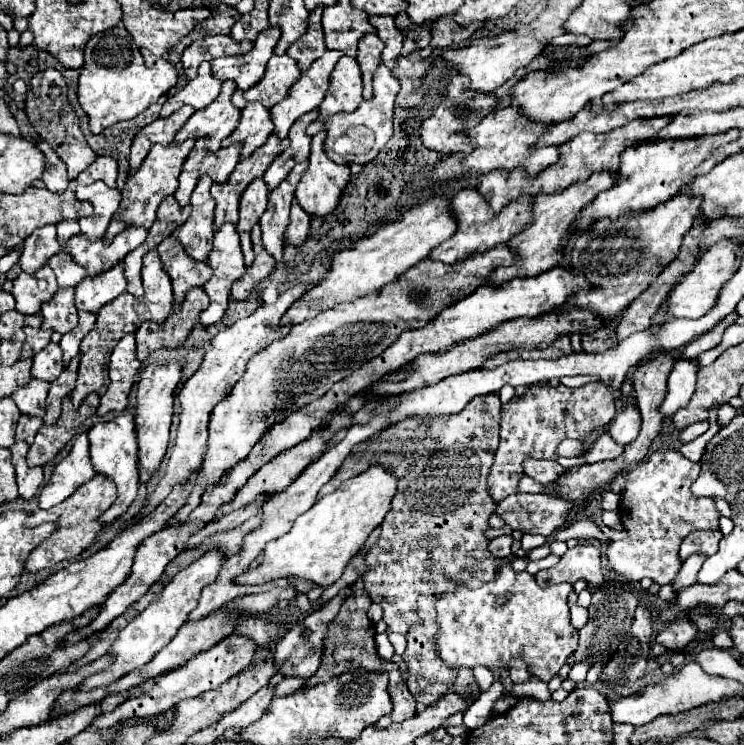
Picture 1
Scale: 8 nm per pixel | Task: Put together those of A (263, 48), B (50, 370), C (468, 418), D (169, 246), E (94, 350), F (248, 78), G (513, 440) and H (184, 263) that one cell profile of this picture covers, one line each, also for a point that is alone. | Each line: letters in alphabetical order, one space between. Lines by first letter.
A F
B
C
D H
E
G

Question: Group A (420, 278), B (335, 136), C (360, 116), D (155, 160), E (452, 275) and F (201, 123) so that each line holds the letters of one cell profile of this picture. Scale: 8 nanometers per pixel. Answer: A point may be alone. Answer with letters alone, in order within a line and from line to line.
A E
B C
D
F

